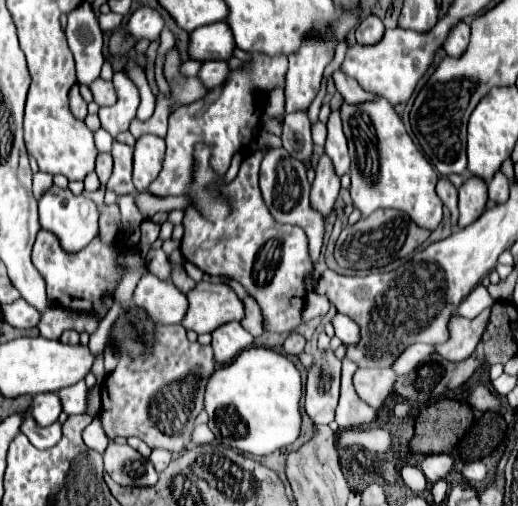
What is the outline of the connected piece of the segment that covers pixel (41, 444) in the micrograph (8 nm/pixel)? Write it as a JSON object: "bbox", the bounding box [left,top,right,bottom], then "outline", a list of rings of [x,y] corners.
{"bbox":[20,416,62,450],"outline":[[[30,416],[22,422],[20,430],[40,450],[56,446],[60,442],[60,438],[62,438],[62,426],[60,426],[60,422],[54,422],[48,428],[40,428],[40,426],[34,426],[34,418],[30,418]]]}

